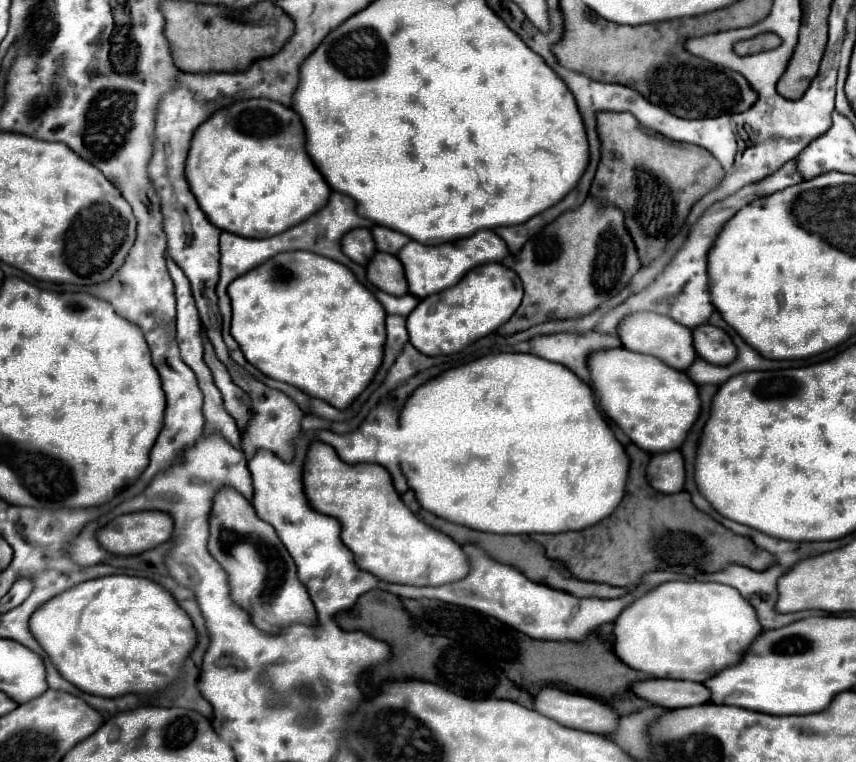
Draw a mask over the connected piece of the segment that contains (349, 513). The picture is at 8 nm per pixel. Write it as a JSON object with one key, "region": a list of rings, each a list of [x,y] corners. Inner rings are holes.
{"region":[[[314,440],[308,448],[306,460],[304,460],[304,494],[312,510],[332,516],[340,522],[342,532],[340,538],[346,548],[354,552],[354,560],[360,570],[366,570],[380,580],[396,582],[396,584],[416,584],[416,586],[442,586],[450,584],[454,580],[462,580],[466,572],[470,570],[468,558],[462,552],[462,548],[444,532],[426,526],[422,520],[418,520],[400,500],[392,486],[392,478],[386,468],[380,464],[346,464],[342,462],[334,448]]]}

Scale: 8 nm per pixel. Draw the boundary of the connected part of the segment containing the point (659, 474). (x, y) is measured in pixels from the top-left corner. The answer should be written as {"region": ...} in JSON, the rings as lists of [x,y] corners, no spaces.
{"region":[[[662,452],[662,456],[650,456],[646,466],[648,484],[662,494],[676,494],[684,486],[684,460],[680,452]]]}

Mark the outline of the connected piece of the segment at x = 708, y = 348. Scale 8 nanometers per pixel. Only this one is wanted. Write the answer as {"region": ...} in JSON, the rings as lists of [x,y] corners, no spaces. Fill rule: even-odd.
{"region":[[[712,324],[692,328],[692,340],[696,354],[710,364],[728,364],[736,356],[736,348],[732,346],[728,334]]]}

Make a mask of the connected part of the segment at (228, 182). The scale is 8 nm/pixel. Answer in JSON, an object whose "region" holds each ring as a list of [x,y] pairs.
{"region":[[[272,100],[234,102],[198,126],[186,158],[186,180],[216,228],[246,238],[276,236],[310,218],[330,196],[330,186],[306,152],[298,114]]]}

